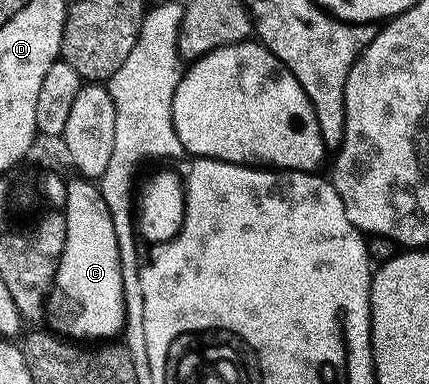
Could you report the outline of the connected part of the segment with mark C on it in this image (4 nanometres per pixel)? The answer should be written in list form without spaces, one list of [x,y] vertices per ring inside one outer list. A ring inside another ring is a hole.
[[[84,179],[68,182],[67,203],[64,207],[67,219],[67,247],[57,268],[55,288],[47,299],[47,322],[56,334],[75,341],[113,341],[126,328],[123,273],[119,239],[115,239],[115,223],[103,199],[100,188],[92,181]]]

